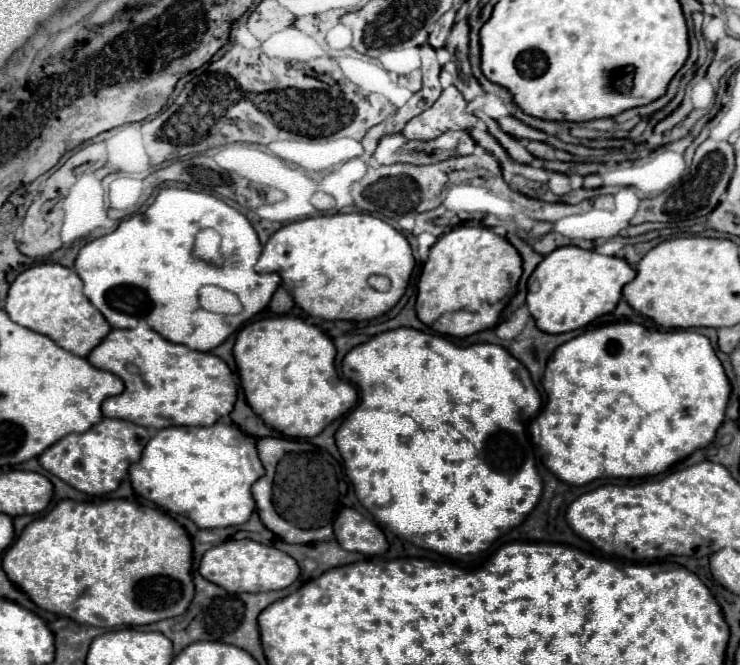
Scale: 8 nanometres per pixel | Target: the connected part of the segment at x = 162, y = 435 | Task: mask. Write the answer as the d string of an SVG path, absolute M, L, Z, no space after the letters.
M224 422L208 428L162 428L146 444L142 458L130 466L136 494L168 512L188 516L200 528L226 528L248 522L256 508L250 486L262 476L264 466L256 452L256 438Z

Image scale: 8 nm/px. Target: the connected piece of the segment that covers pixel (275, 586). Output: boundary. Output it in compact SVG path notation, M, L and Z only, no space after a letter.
M232 539L210 548L202 556L200 574L206 580L218 584L220 588L224 588L232 594L240 594L240 592L282 590L300 576L300 568L292 556L276 550L274 546L266 546L266 544L260 544L251 539Z

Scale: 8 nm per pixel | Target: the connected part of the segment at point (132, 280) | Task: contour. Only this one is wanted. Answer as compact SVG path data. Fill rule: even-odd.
M164 188L144 212L122 220L112 234L88 242L80 250L74 268L84 282L86 298L104 314L112 328L136 328L140 320L146 320L168 342L210 352L244 322L262 312L280 286L280 276L258 274L254 270L260 252L262 246L256 230L236 208L204 192ZM204 228L214 228L222 236L222 242L214 230ZM194 240L194 256L198 258L192 258ZM218 246L220 254L224 254L224 266L200 262L200 258L222 262ZM206 284L236 294L244 312L238 316L220 316L202 310L198 290Z

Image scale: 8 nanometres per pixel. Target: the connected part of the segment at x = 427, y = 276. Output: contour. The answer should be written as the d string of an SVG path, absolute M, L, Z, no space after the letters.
M456 226L448 234L442 234L430 248L430 256L422 268L422 276L418 282L418 318L438 334L454 338L466 338L476 332L494 328L500 322L500 312L514 298L520 276L522 258L506 238L498 236L486 226Z

